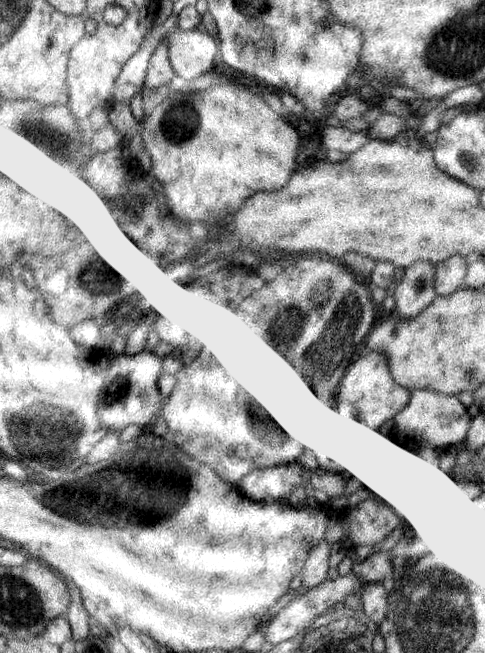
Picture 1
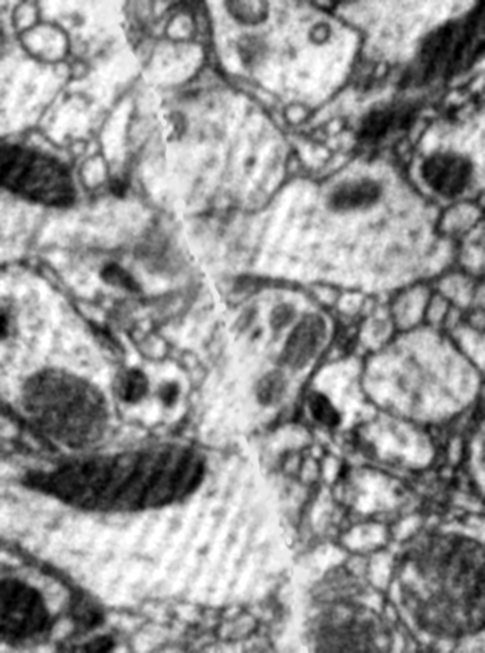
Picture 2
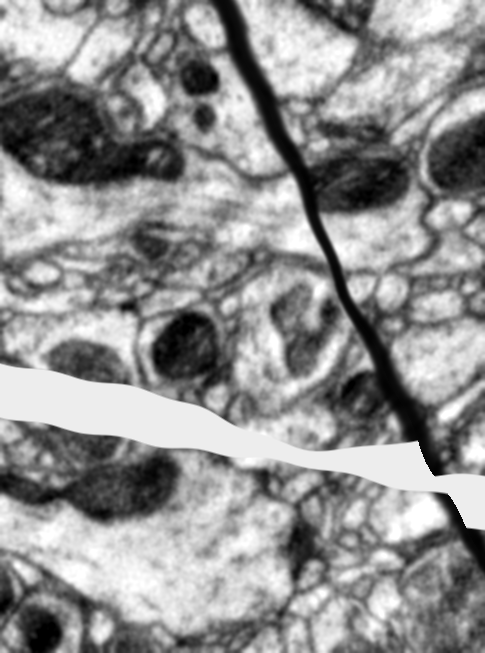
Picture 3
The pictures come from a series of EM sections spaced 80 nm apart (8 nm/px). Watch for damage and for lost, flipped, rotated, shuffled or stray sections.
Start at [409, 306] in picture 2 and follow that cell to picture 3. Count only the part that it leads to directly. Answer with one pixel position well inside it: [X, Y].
[393, 294]

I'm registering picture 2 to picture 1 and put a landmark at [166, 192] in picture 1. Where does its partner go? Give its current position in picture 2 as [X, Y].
[164, 216]

